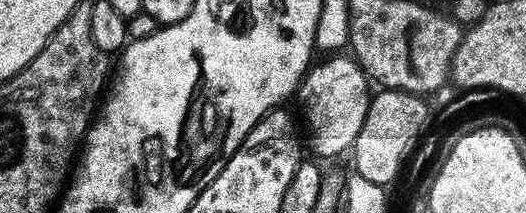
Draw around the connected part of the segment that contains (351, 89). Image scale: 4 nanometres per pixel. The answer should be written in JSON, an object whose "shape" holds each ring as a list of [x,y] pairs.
{"shape":[[[337,53],[323,62],[316,62],[303,76],[298,86],[297,99],[305,107],[305,119],[309,127],[307,149],[320,160],[345,154],[352,148],[362,130],[372,101],[371,83],[358,62],[349,55]]]}

